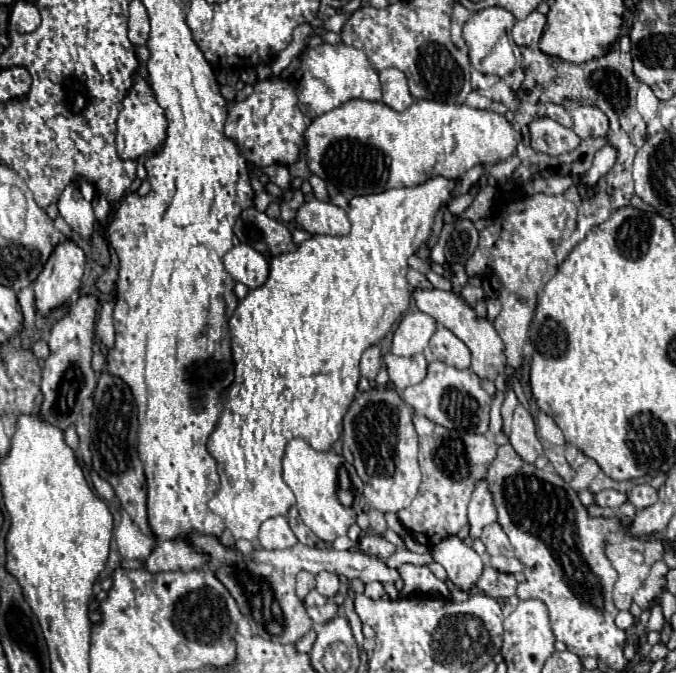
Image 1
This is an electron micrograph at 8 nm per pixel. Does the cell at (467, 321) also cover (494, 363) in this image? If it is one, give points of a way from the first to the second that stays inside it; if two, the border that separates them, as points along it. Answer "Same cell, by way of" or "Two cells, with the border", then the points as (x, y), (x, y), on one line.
Same cell, by way of (484, 343)

